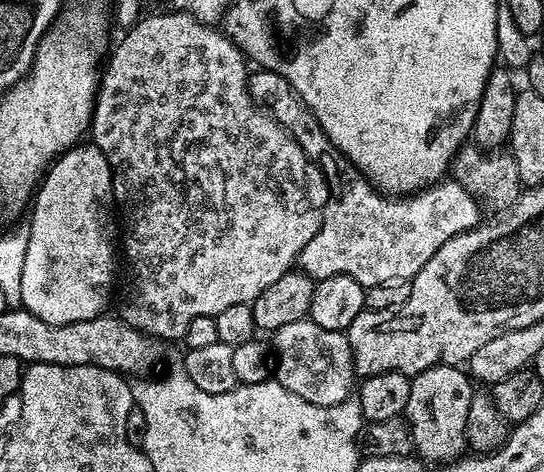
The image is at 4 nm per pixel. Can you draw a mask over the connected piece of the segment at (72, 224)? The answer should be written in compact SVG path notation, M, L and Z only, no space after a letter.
M90 142L63 152L43 175L32 200L33 206L34 213L28 221L30 229L28 254L24 254L24 274L20 278L22 308L36 314L36 318L52 326L88 322L88 318L103 315L109 309L106 307L110 304L110 291L114 288L116 240L116 232L114 236L113 230L110 229L110 211L113 213L116 208L114 183L105 154Z

